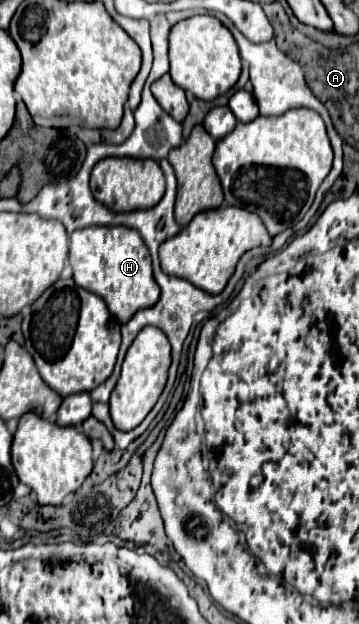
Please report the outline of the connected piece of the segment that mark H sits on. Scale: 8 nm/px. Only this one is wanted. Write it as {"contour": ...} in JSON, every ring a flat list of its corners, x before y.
{"contour":[[125,225,77,229,71,235,69,263,73,267,75,283,103,297,119,323,127,323,139,309,151,307,159,299,161,289,153,277,151,255,137,229]]}

